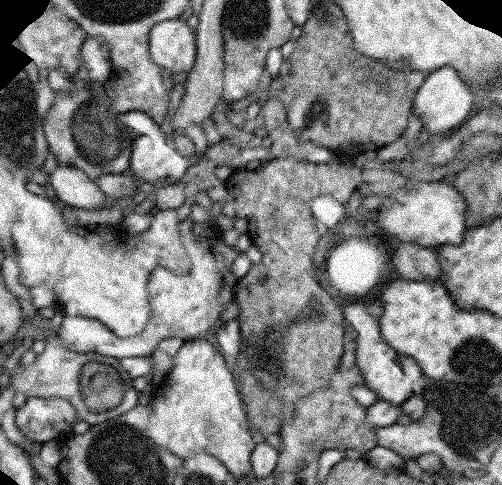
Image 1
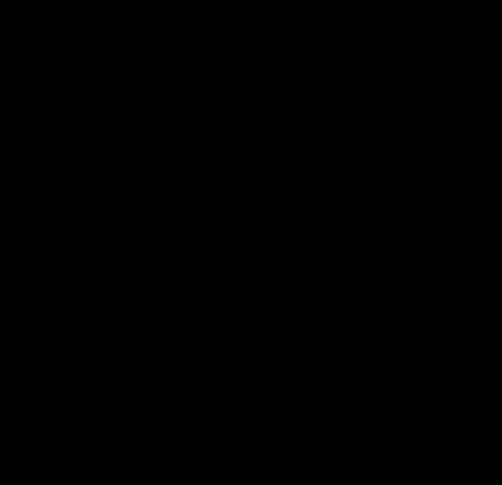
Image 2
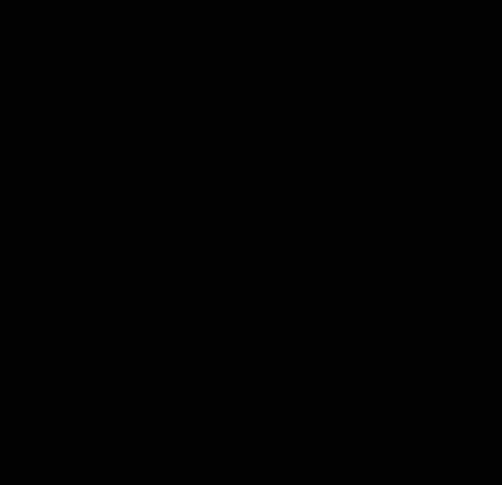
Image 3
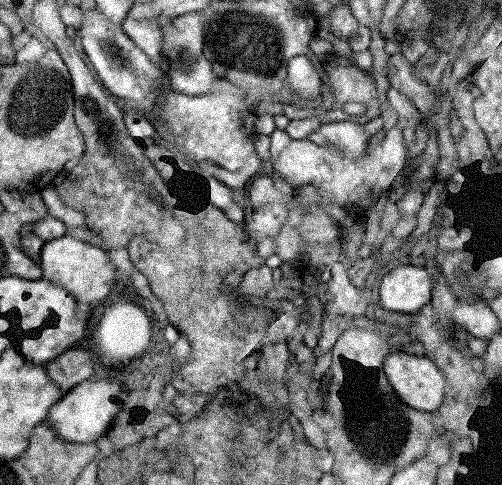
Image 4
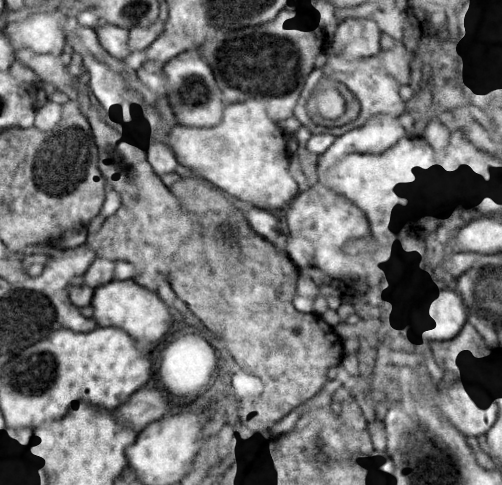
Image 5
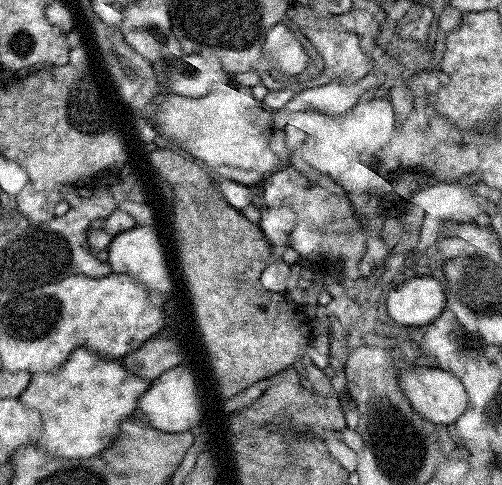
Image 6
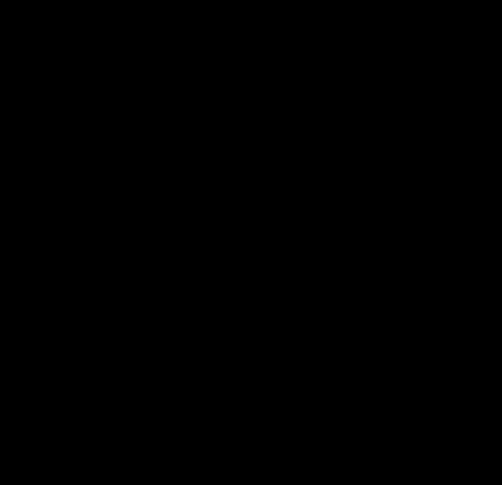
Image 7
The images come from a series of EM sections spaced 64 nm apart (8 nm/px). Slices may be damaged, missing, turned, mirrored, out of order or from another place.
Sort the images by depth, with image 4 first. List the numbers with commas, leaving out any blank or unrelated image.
4, 6, 5, 1

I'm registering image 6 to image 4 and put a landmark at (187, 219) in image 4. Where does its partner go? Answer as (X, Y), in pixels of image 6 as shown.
(201, 220)

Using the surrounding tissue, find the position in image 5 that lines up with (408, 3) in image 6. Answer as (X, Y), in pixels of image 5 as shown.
(434, 41)

